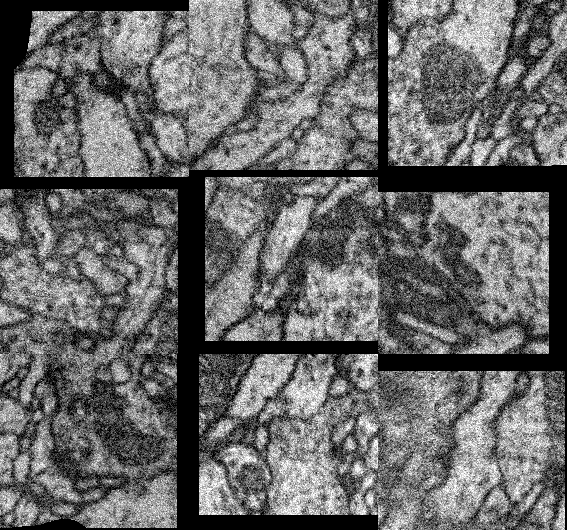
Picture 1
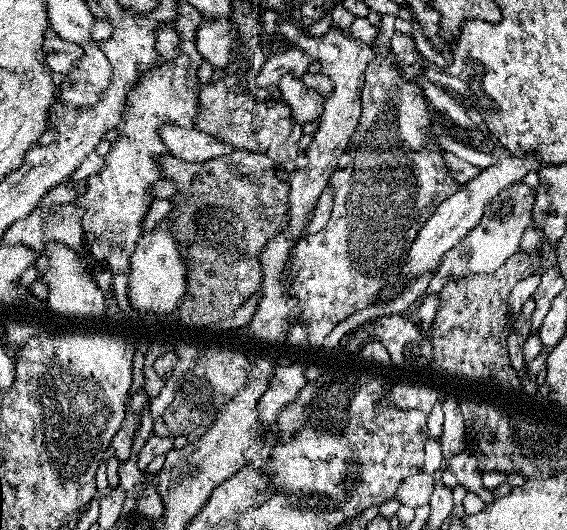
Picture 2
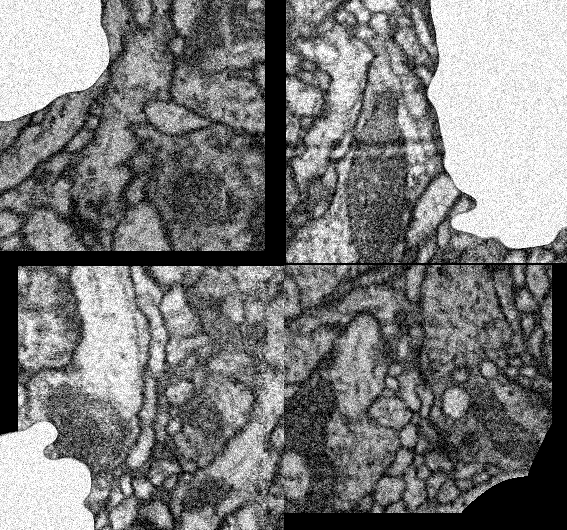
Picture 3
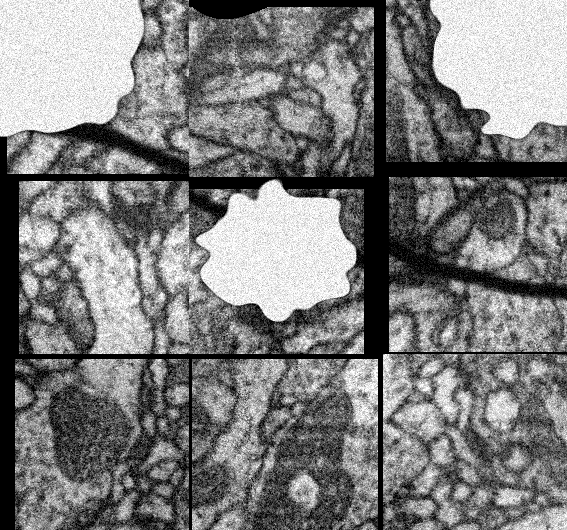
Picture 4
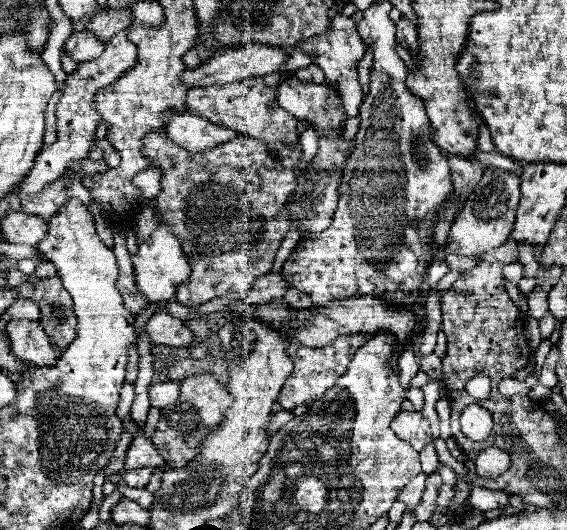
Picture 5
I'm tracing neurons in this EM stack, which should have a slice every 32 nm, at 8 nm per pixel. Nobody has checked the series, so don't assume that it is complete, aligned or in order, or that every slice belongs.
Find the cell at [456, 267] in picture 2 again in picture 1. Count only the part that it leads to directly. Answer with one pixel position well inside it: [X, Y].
[309, 388]

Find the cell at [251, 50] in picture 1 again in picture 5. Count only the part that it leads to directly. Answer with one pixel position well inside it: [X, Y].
[85, 46]

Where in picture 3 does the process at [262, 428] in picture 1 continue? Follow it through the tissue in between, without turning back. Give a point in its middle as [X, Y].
[414, 275]

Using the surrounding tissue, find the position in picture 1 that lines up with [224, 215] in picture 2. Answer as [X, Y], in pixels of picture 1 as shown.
[414, 394]

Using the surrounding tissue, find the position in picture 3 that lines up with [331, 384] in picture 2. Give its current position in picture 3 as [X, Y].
[307, 404]

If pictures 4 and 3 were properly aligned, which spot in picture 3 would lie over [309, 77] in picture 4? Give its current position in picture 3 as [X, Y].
[318, 58]

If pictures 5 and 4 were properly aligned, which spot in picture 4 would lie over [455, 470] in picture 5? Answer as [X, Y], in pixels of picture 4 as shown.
[474, 466]

